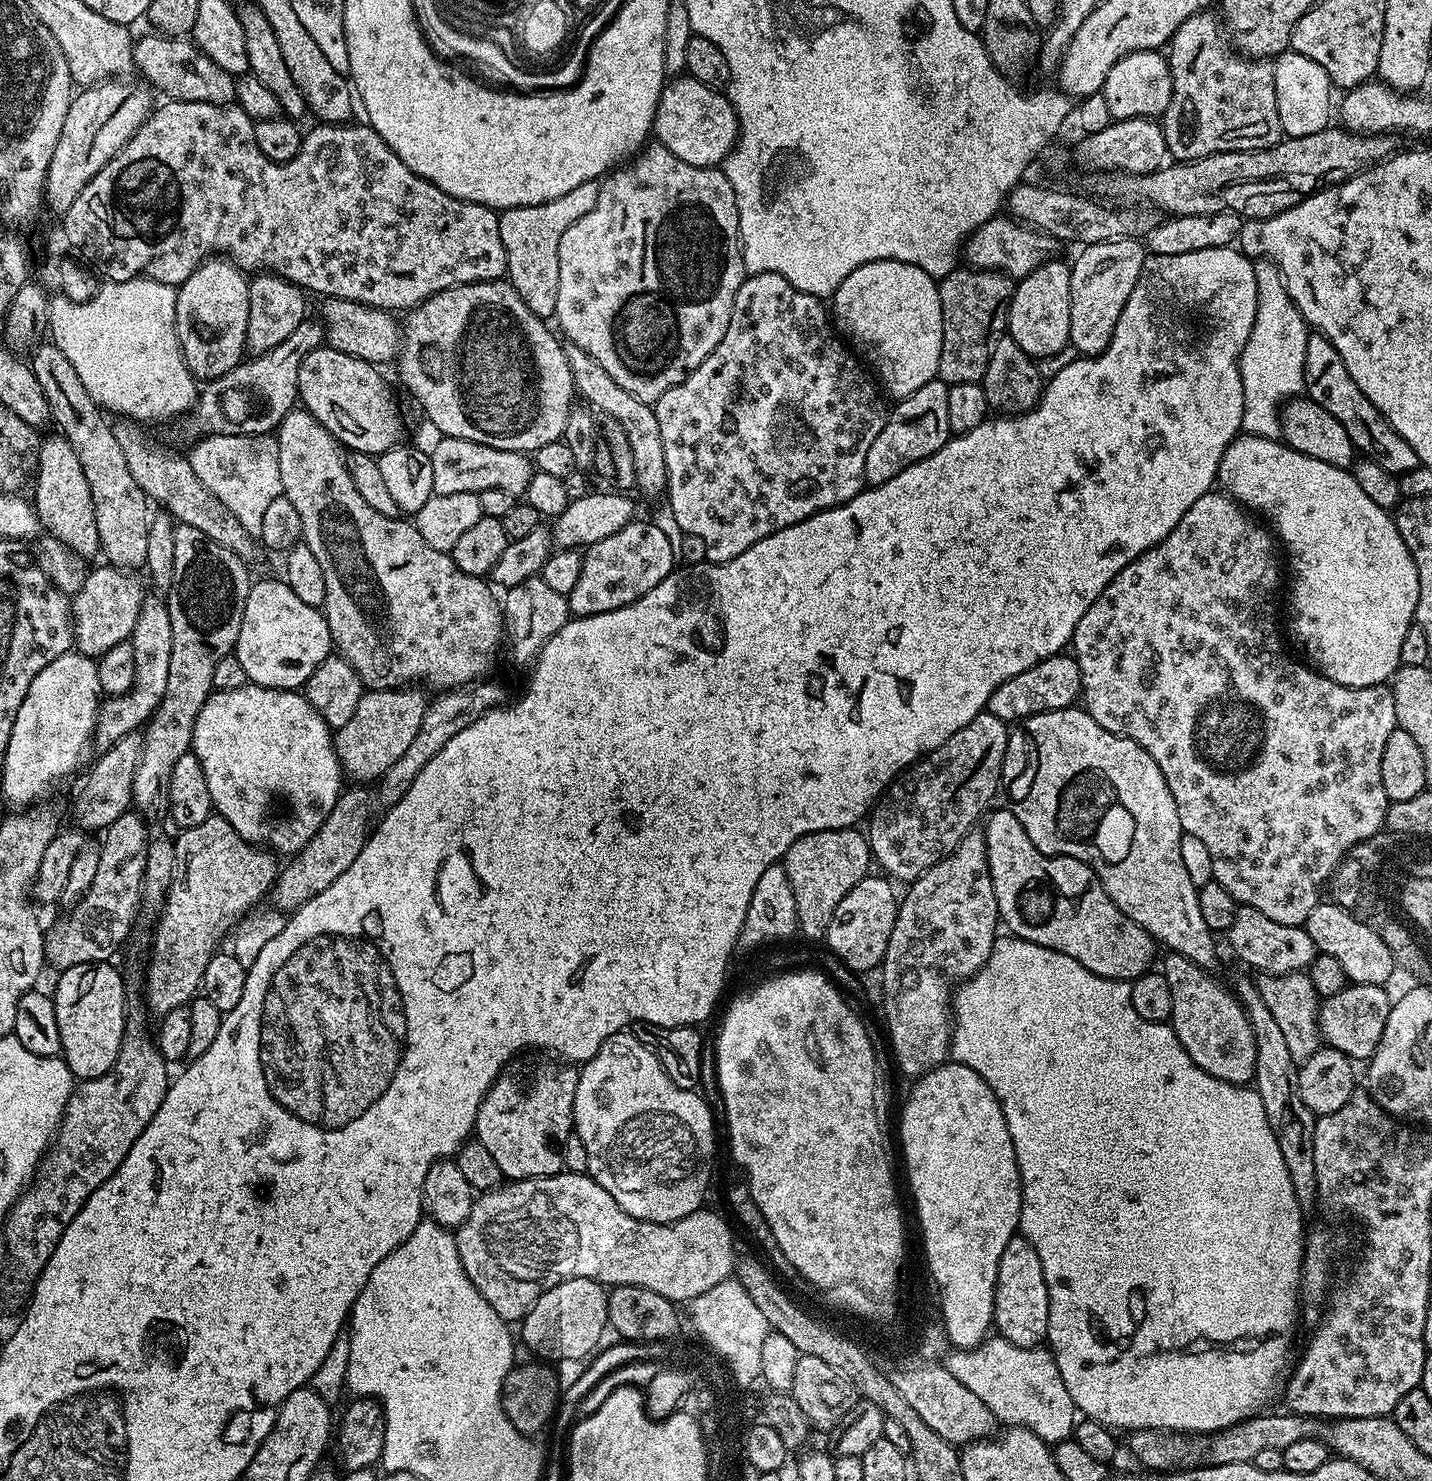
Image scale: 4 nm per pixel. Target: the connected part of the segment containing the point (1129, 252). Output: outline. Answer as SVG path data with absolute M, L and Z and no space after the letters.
M1121 238L1119 240L1103 240L1079 249L1076 261L1071 261L1070 267L1070 344L1077 348L1081 357L1101 356L1110 346L1114 338L1114 330L1118 318L1122 318L1122 310L1138 282L1140 272L1144 268L1146 248L1139 244L1136 238Z

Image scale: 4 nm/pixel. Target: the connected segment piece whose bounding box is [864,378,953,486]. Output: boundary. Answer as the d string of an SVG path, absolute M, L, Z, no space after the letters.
M937 378L926 382L926 386L921 386L914 390L914 394L903 397L900 404L895 409L889 411L888 421L882 426L878 438L870 445L870 451L866 454L866 466L864 467L864 478L869 485L875 486L882 482L890 482L906 466L914 466L922 462L922 458L930 458L953 435L950 430L950 417L947 405L949 385Z

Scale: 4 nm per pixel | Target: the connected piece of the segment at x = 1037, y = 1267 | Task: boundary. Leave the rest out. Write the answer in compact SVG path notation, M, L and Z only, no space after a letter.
M1019 1234L1012 1236L1010 1242L1006 1242L1006 1250L1002 1250L1002 1258L998 1262L992 1319L995 1331L1005 1336L1010 1342L1014 1342L1014 1346L1038 1348L1048 1339L1048 1291L1046 1274L1042 1270L1042 1258L1038 1258L1038 1250L1030 1246L1028 1239Z

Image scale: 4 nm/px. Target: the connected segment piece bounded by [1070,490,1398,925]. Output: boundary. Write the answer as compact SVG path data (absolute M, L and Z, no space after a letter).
M1213 490L1207 492L1202 498L1198 498L1198 502L1194 502L1194 506L1190 506L1190 510L1186 510L1186 514L1182 514L1178 526L1174 526L1174 530L1170 530L1170 534L1166 534L1166 538L1162 538L1162 542L1158 546L1154 546L1143 552L1138 558L1134 558L1134 562L1130 562L1124 567L1108 583L1106 590L1102 590L1102 594L1089 606L1086 614L1082 614L1082 618L1072 635L1070 648L1075 655L1080 671L1080 691L1084 711L1090 714L1090 718L1094 718L1094 722L1098 722L1098 726L1102 726L1102 730L1110 730L1115 736L1123 736L1133 740L1142 750L1146 750L1146 754L1150 754L1150 758L1154 758L1154 762L1158 762L1158 770L1162 770L1162 778L1166 778L1166 786L1170 786L1170 794L1174 794L1174 802L1178 806L1178 822L1180 823L1181 833L1194 835L1210 852L1210 861L1213 863L1213 881L1220 883L1233 896L1237 905L1262 910L1262 914L1266 914L1266 918L1274 918L1274 922L1303 925L1304 919L1310 914L1310 910L1314 910L1314 906L1321 903L1320 887L1323 884L1325 887L1329 883L1332 873L1336 871L1336 867L1340 865L1341 860L1352 851L1355 844L1371 841L1371 836L1379 828L1383 829L1385 827L1384 819L1388 813L1390 801L1386 790L1382 786L1382 750L1386 746L1386 738L1390 738L1390 734L1398 725L1394 714L1394 694L1387 683L1366 686L1365 688L1342 686L1338 682L1326 678L1322 673L1313 670L1307 663L1301 662L1299 659L1297 659L1298 661L1291 660L1280 649L1280 640L1272 633L1272 627L1276 624L1275 592L1276 587L1280 584L1280 568L1276 565L1277 545L1274 543L1273 533L1263 523L1260 523L1261 525L1255 524L1251 518L1253 519L1241 505L1237 504L1231 496L1223 491Z

